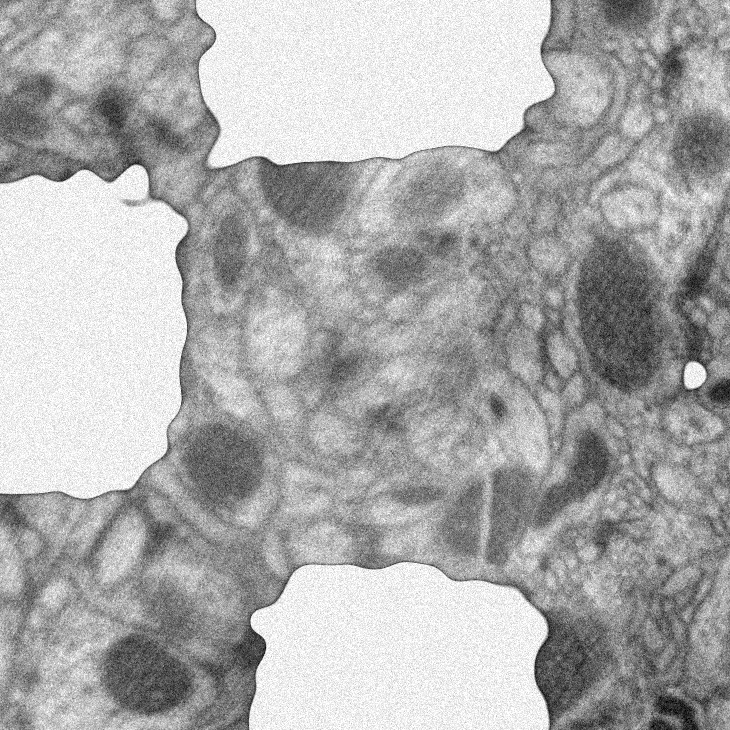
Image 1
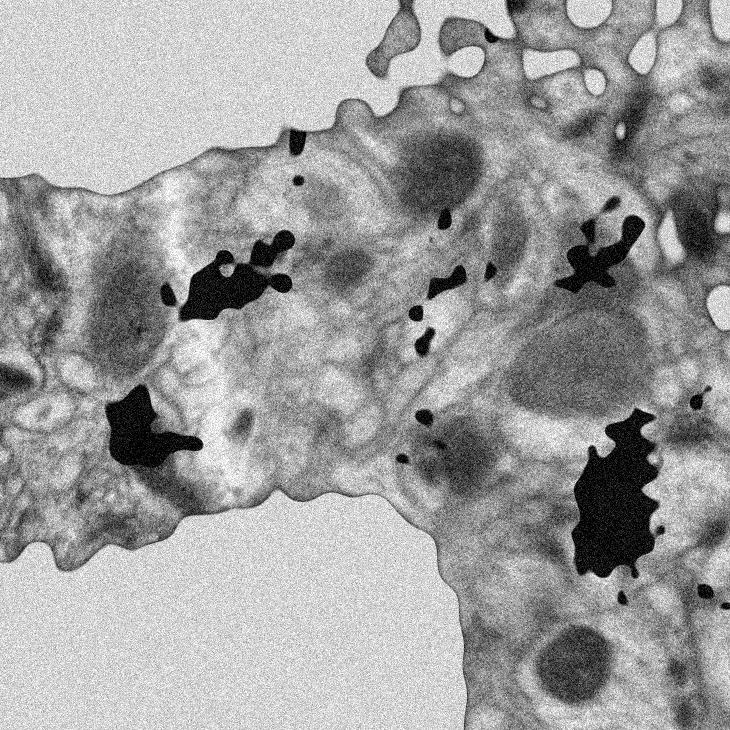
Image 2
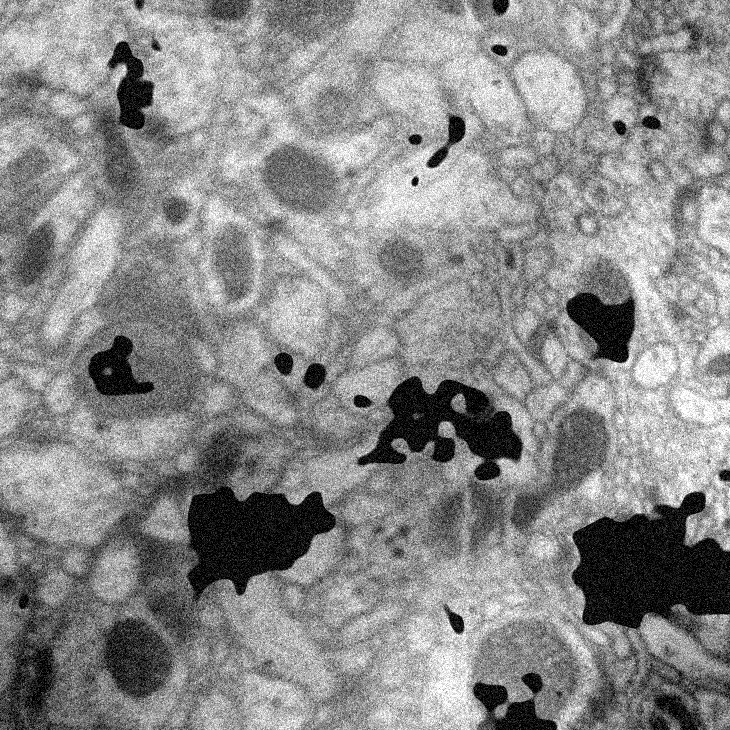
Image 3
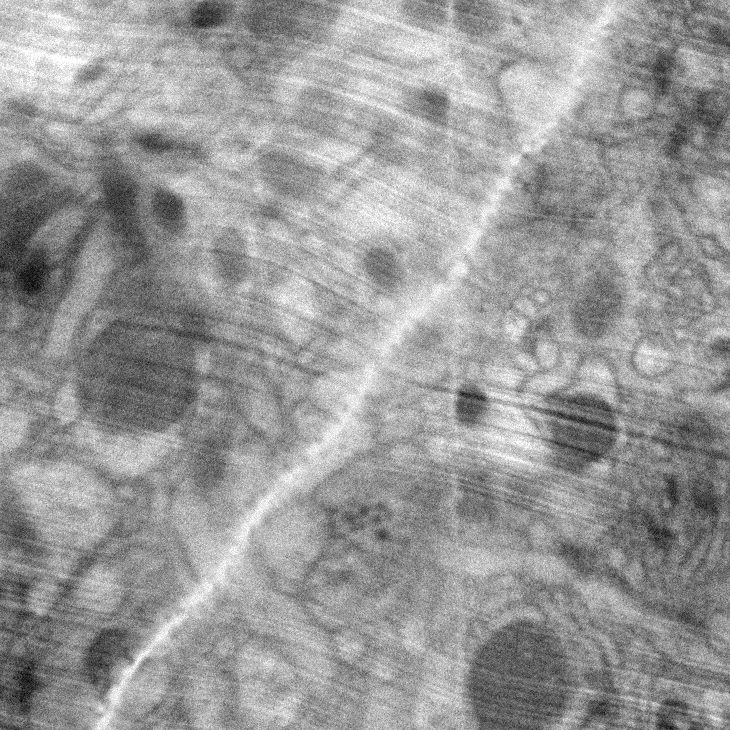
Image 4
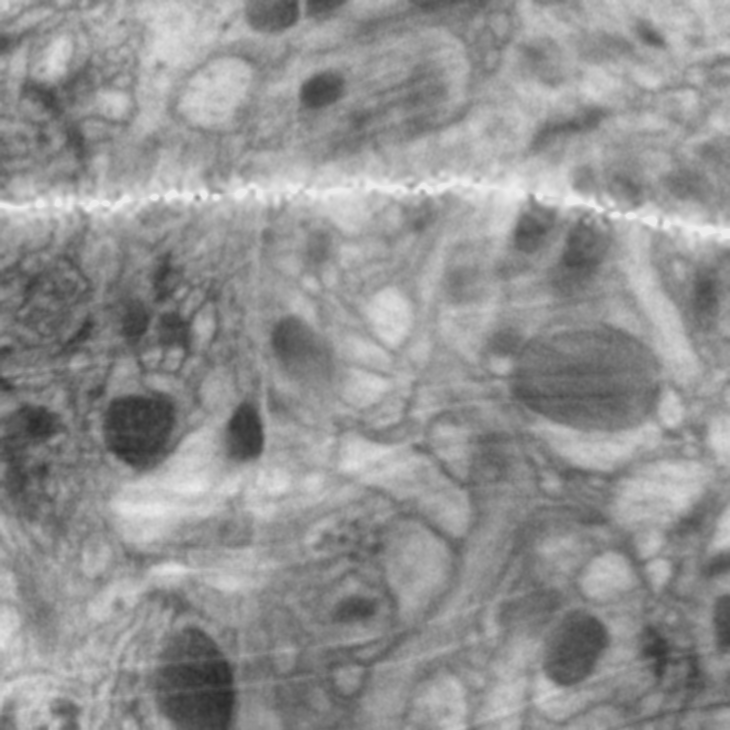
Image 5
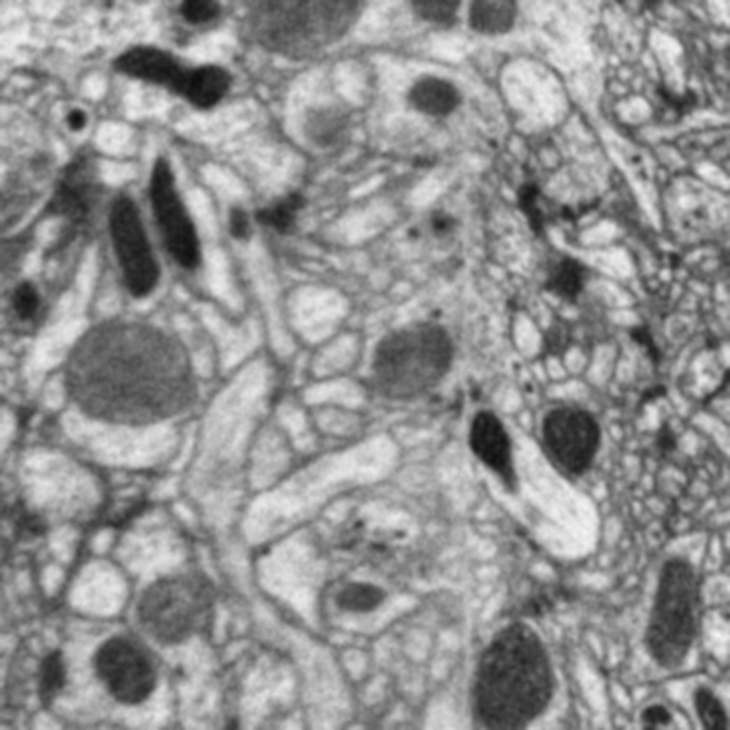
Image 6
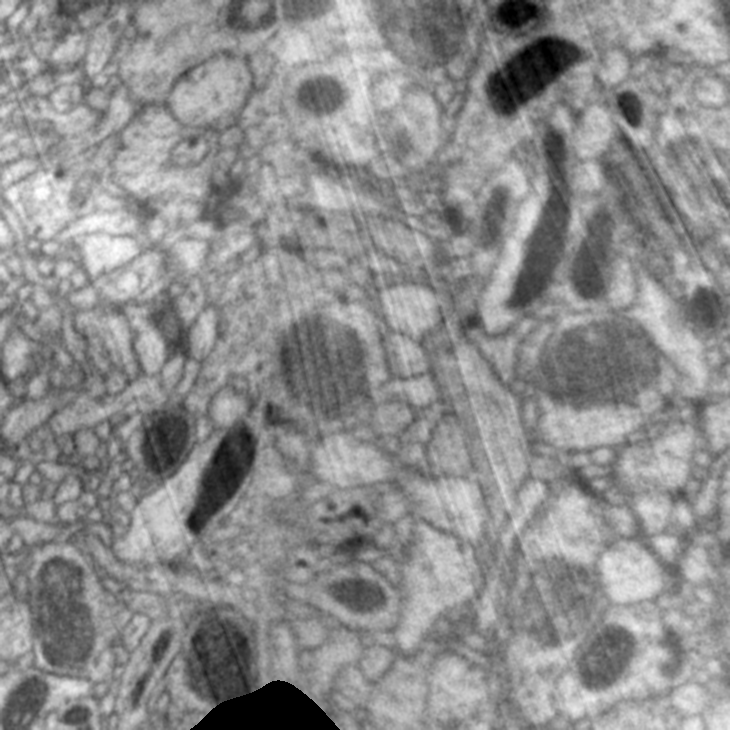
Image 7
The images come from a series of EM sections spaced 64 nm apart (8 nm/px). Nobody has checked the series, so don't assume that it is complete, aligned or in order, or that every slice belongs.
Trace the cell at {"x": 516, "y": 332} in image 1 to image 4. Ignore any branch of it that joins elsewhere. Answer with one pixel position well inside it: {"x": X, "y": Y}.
{"x": 505, "y": 377}

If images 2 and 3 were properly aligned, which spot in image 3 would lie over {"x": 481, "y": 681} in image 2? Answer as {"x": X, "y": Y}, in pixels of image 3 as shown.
{"x": 226, "y": 679}

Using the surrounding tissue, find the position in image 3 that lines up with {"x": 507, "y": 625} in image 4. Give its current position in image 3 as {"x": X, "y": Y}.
{"x": 509, "y": 623}

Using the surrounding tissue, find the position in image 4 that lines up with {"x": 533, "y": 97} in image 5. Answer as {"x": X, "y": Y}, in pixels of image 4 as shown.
{"x": 207, "y": 123}

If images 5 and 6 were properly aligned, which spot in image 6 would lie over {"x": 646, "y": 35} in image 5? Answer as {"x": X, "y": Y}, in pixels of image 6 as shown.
{"x": 103, "y": 48}

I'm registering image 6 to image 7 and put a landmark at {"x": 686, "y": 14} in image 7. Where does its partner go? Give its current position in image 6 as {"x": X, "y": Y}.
{"x": 7, "y": 35}

